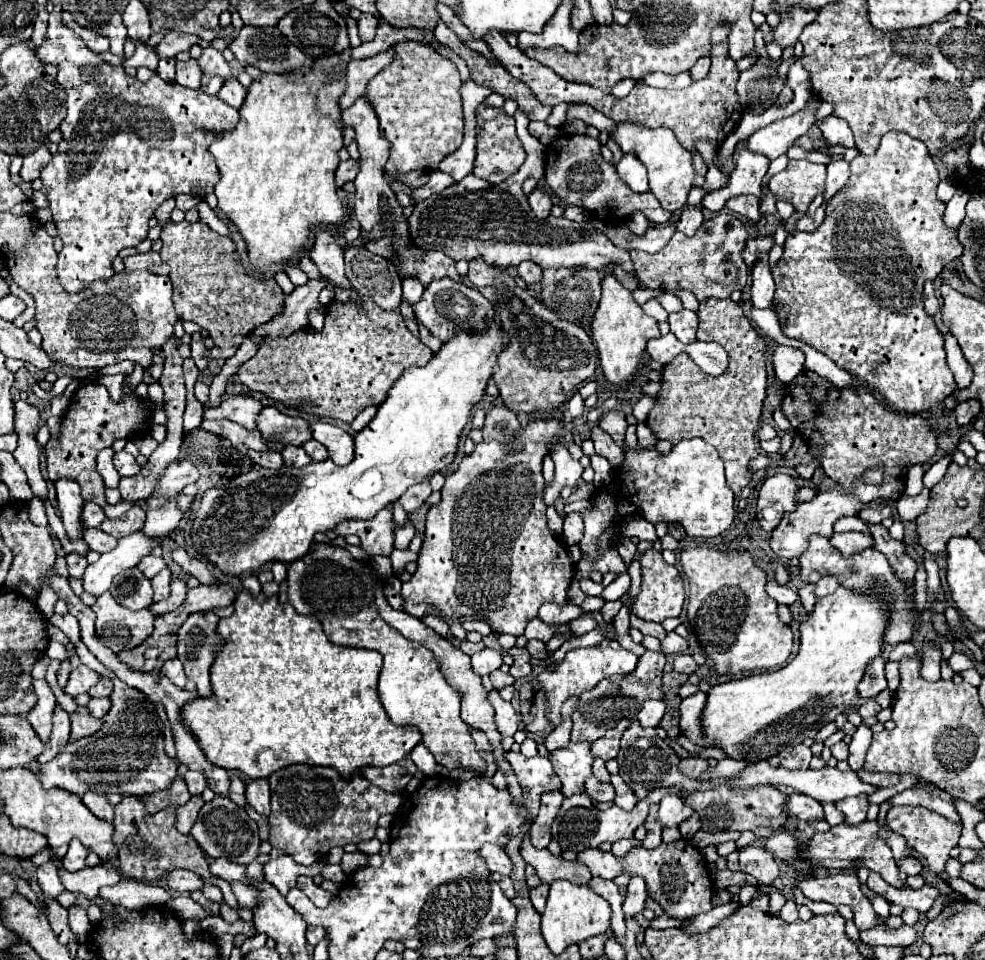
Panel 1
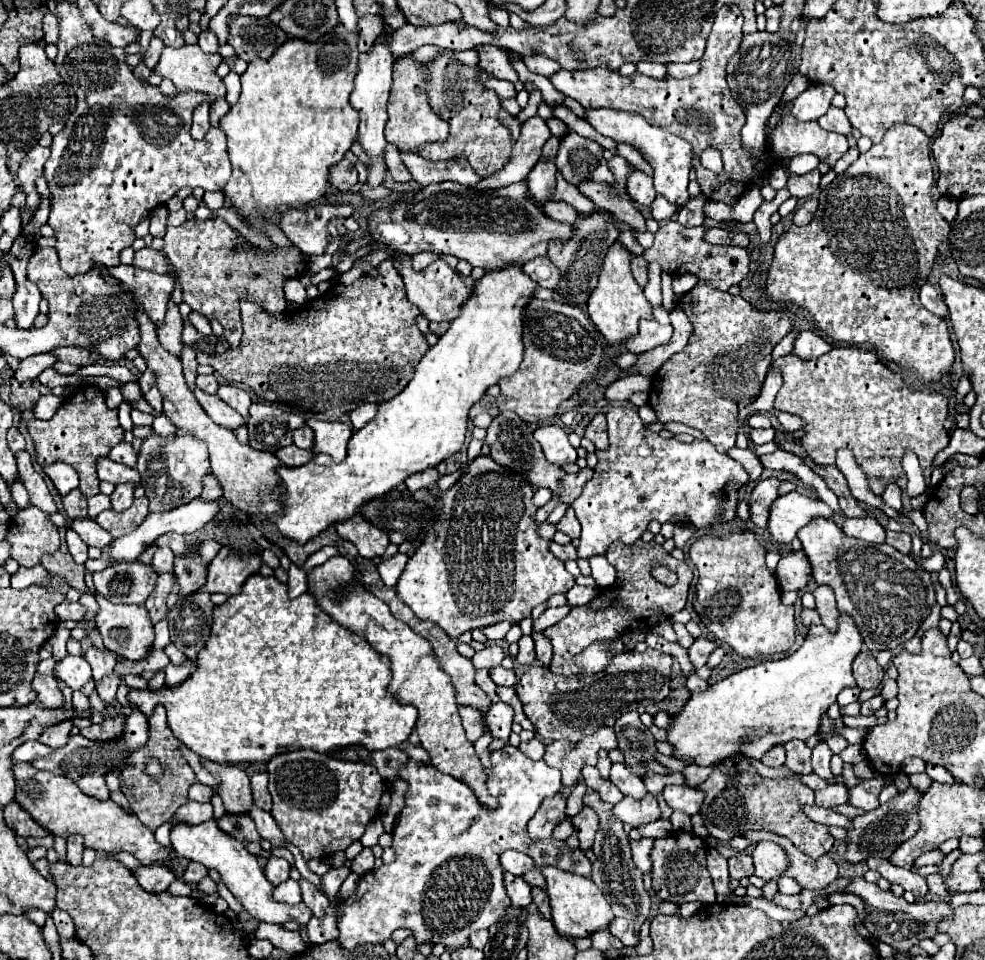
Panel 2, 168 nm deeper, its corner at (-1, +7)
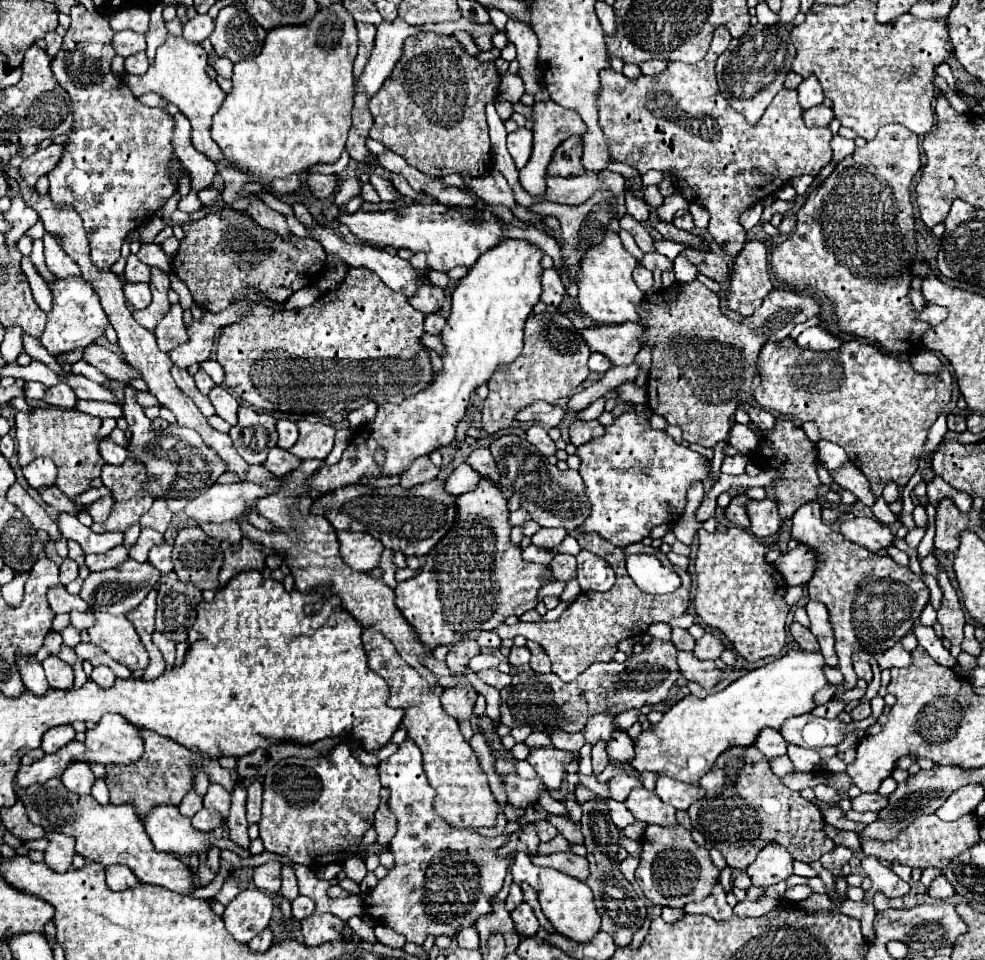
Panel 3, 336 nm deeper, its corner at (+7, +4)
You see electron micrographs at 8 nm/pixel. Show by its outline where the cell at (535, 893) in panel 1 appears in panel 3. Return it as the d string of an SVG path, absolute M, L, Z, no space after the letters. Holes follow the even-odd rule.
M522 902L522 904L512 912L512 920L514 920L514 926L516 926L516 930L518 930L518 934L520 934L522 938L536 936L538 928L540 928L540 924L538 924L532 908L530 908L526 902Z

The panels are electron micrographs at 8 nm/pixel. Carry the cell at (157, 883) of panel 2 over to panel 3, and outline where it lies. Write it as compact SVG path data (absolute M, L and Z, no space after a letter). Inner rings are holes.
M114 864L114 866L104 866L106 872L106 884L110 890L126 890L126 888L134 888L140 884L140 880L132 874L132 870L128 866L122 864Z

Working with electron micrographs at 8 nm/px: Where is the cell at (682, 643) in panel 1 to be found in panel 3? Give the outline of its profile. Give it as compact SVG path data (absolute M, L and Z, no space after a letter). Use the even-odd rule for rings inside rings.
M672 628L672 644L674 644L678 650L694 650L696 640L688 634L688 630Z

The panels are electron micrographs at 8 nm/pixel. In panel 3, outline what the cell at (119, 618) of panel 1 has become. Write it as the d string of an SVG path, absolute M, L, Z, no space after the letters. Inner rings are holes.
M96 612L96 624L88 630L88 634L96 646L128 670L148 668L148 652L126 616Z

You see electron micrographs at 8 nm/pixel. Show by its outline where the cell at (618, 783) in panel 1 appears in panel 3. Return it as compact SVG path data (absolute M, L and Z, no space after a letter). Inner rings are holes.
M618 774L608 782L608 786L610 786L612 798L618 800L618 802L624 802L628 798L628 794L632 792L632 788L640 786L640 780L632 778L632 776L626 776L626 774Z

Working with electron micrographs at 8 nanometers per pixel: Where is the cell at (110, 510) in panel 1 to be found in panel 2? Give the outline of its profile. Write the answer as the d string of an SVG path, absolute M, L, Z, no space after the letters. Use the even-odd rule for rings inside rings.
M98 493L98 495L94 495L94 497L88 499L88 511L90 511L90 517L92 517L92 519L94 519L100 511L110 509L110 507L112 507L110 497L104 495L104 493Z

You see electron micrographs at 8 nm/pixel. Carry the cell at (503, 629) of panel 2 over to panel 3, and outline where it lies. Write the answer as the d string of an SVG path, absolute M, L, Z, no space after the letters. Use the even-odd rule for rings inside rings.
M576 530L574 536L576 536L582 550L594 552L596 556L604 558L614 568L614 572L616 572L614 588L608 590L608 592L582 592L582 594L578 594L578 598L554 622L546 622L546 620L540 620L540 622L516 622L514 626L500 624L496 628L496 632L498 632L498 636L502 640L522 634L524 638L538 642L546 650L546 654L550 656L552 672L558 678L562 678L564 682L572 682L578 674L582 674L588 666L592 666L596 662L610 662L614 652L618 650L620 640L642 636L652 622L670 622L672 618L682 616L688 610L690 586L692 586L690 574L686 570L670 564L666 554L660 548L652 548L652 546L644 546L644 544L632 544L628 548L618 550L608 540L602 540L598 534L584 534L584 532ZM642 552L658 556L658 560L664 566L672 568L682 578L682 586L674 594L664 594L664 596L646 594L632 582L632 578L626 572L624 556L626 554L642 554Z

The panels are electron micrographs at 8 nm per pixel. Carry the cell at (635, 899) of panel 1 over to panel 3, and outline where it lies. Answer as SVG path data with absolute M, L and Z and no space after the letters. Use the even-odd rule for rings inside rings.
M622 830L619 831L619 839L618 846L622 846L630 856L634 856L634 858L640 858L640 852L642 852L642 844L640 844L639 840L633 840L627 838Z

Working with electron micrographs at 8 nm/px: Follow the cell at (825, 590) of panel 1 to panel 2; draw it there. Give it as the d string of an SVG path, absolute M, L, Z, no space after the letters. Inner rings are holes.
M818 585L814 591L816 597L816 609L822 617L822 623L832 631L838 625L838 609L834 601L834 591L828 585Z

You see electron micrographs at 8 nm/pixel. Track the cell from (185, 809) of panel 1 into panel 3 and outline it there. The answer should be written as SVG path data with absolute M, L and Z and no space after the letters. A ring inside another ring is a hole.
M202 808L202 810L192 818L192 826L194 826L196 830L204 830L204 832L216 830L222 822L224 822L224 818L222 818L216 810L210 810L210 808Z

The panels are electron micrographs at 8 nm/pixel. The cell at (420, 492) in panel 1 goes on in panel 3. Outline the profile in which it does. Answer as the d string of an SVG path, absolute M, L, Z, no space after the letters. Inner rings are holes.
M428 456L416 458L416 462L412 462L412 466L408 466L408 470L404 470L400 486L412 488L416 484L424 484L428 480L434 480L436 476L438 476L438 468L432 464L432 460Z

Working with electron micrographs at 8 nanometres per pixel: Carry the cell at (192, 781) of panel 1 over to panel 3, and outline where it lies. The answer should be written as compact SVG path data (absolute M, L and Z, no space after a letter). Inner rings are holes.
M188 792L188 794L182 798L180 806L178 806L178 810L180 810L186 818L192 818L200 808L202 808L202 798L196 796L196 792Z

